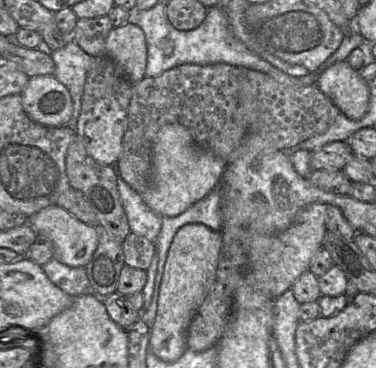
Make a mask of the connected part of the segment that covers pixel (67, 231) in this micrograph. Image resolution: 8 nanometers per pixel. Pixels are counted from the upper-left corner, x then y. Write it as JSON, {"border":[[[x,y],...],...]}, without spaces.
{"border":[[[53,204],[36,212],[27,222],[38,233],[48,236],[54,246],[54,258],[70,267],[86,267],[97,249],[99,227],[87,225],[62,207]]]}

